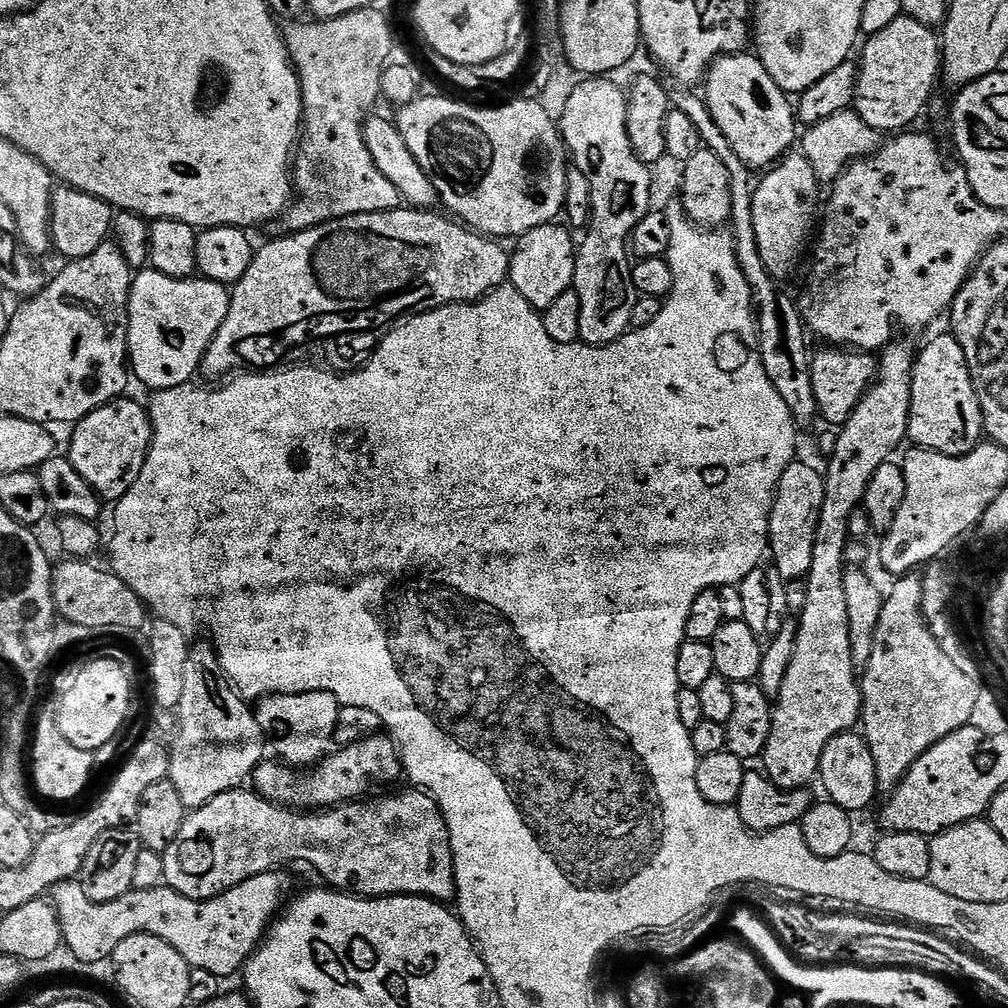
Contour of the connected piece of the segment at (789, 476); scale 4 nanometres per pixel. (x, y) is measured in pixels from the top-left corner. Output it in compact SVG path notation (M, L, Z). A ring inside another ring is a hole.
M794 462L782 474L780 485L776 491L776 500L772 503L772 513L768 523L768 542L770 556L776 559L775 571L787 582L807 577L812 559L814 558L814 542L816 541L817 524L820 521L822 502L825 501L825 482L820 470L811 468L808 464Z

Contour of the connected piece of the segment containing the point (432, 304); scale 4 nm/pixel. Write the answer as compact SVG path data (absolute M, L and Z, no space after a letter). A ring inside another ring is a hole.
M401 206L395 208L393 212L371 212L370 214L354 214L353 216L347 216L346 218L342 218L341 220L331 220L330 222L326 222L325 224L319 224L318 226L314 226L313 228L307 228L304 232L293 232L291 234L284 234L284 237L281 240L272 240L268 245L265 246L264 249L257 251L255 255L252 257L252 261L250 262L250 270L246 270L246 274L242 274L242 278L239 282L234 285L231 289L232 301L230 302L230 310L226 314L226 322L222 322L222 326L218 330L218 334L212 341L210 342L210 346L208 347L207 354L204 355L204 362L202 365L203 375L208 376L224 376L220 378L228 378L233 374L243 373L245 370L280 370L285 366L296 366L301 362L308 362L311 356L321 356L323 363L327 365L331 371L337 374L347 374L349 372L355 372L364 367L365 364L368 363L368 357L372 355L373 352L376 351L376 347L382 343L386 337L392 333L393 327L405 320L408 319L409 316L417 316L418 314L422 314L423 312L432 312L435 308L441 308L442 306L446 306L447 304L463 304L465 302L471 302L473 300L480 299L481 296L486 296L488 293L493 292L494 289L501 287L508 280L508 266L510 263L509 253L506 251L503 252L502 249L499 248L497 241L492 238L485 238L481 233L465 226L463 223L457 222L455 219L449 218L447 215L439 216L439 211L436 210L421 210L418 208L414 208L411 206Z

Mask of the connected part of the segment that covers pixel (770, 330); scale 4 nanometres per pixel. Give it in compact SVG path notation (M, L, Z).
M680 86L671 93L672 107L675 111L686 114L698 134L702 138L704 147L718 154L722 158L722 166L726 166L726 174L730 174L730 198L732 199L732 218L730 228L732 241L736 247L736 257L742 266L742 274L746 274L746 282L750 286L756 309L756 329L760 335L760 357L762 366L766 366L766 378L774 382L774 390L782 394L782 402L790 409L790 414L796 419L797 425L817 423L818 402L814 398L814 382L812 381L812 366L804 318L800 314L797 301L791 300L783 292L781 285L766 270L766 262L762 262L762 254L758 251L758 238L754 238L754 210L752 199L756 193L754 172L734 154L734 146L726 142L726 134L722 134L718 122L714 122L714 114L710 114L708 103L703 95L694 93L687 87Z

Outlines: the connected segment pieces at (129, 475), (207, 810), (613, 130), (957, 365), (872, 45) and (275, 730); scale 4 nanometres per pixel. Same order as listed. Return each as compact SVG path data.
M128 399L111 400L106 406L82 418L71 429L72 445L66 449L74 470L86 478L104 502L121 500L126 490L138 482L138 474L142 474L142 466L152 448L152 419L148 417L147 407Z
M241 786L230 790L226 794L218 794L218 798L210 798L206 806L191 809L184 817L182 830L178 830L178 838L164 851L164 884L173 888L178 894L182 894L191 900L209 900L215 896L222 895L226 890L237 888L242 882L246 882L255 876L261 876L267 872L278 872L287 869L287 864L309 864L318 875L321 876L323 883L329 889L346 892L353 896L365 898L375 898L377 896L426 896L430 900L437 902L448 902L456 895L456 871L454 870L454 858L452 857L452 847L450 846L450 830L442 810L436 805L436 800L423 790L411 790L412 792L396 792L393 796L380 794L375 798L364 798L359 802L349 802L330 808L320 810L293 810L283 804L274 804L271 800L261 796L255 790L249 790Z
M584 78L577 83L576 89L570 95L570 100L566 105L565 116L558 121L558 127L562 135L564 135L564 145L568 148L568 155L571 163L574 165L575 171L579 175L584 176L589 183L590 188L590 202L592 203L591 220L587 224L586 231L583 233L584 241L581 239L578 244L578 251L576 254L576 273L572 279L572 288L578 294L578 302L582 306L582 318L580 319L580 340L585 344L593 346L603 346L614 342L618 338L622 338L632 328L630 322L630 314L634 314L634 302L638 298L638 293L634 282L632 281L632 265L633 261L630 259L630 244L629 237L631 237L634 226L638 226L638 222L642 222L642 218L650 210L650 180L651 174L649 172L649 165L642 163L639 158L632 153L630 146L630 138L626 134L626 116L628 110L628 97L625 89L619 88L612 78Z
M951 334L934 337L924 349L919 349L916 363L912 369L912 401L908 419L908 440L917 448L929 448L947 456L965 456L974 451L977 444L981 443L983 431L984 415L980 409L978 394L974 390L974 382L970 378L966 354L962 354L962 346Z
M903 15L890 22L886 30L878 30L878 34L867 37L863 44L864 53L858 59L854 111L862 118L862 122L866 122L866 126L881 134L900 134L911 129L915 125L912 123L923 114L936 88L936 80L938 84L942 76L941 37L922 22Z
M307 692L289 696L268 696L255 705L258 726L276 739L275 755L289 766L315 766L333 751L341 704L334 694Z

